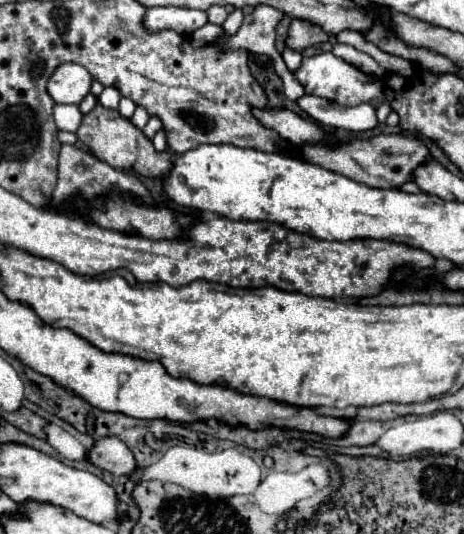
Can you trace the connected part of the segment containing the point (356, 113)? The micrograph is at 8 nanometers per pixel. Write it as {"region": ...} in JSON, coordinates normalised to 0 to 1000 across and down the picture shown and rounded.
{"region":[[[653,180],[640,187],[640,195],[688,232],[713,236],[713,240],[744,240],[756,247],[782,247],[804,243],[813,236],[808,202],[800,195],[774,195],[774,199],[735,199],[718,195],[713,187],[688,184],[688,180]]]}

